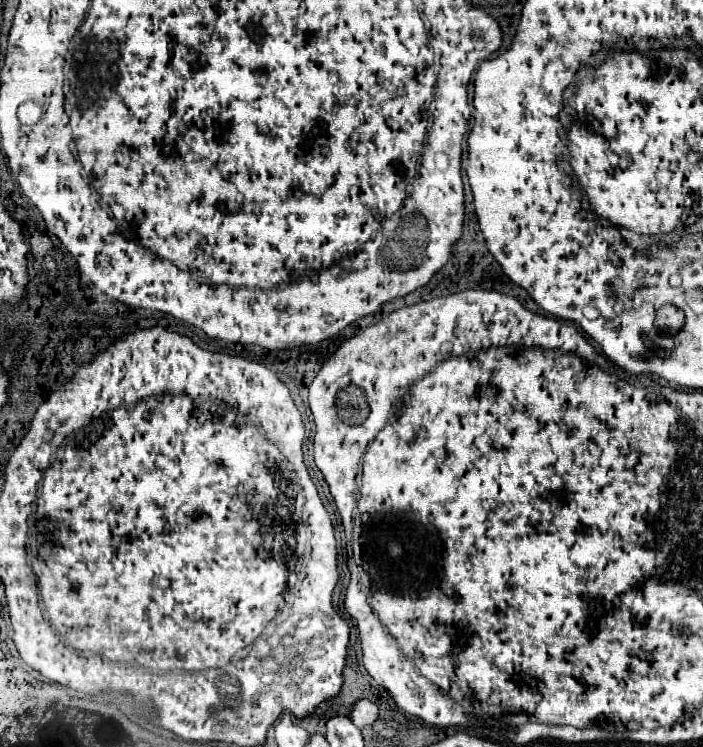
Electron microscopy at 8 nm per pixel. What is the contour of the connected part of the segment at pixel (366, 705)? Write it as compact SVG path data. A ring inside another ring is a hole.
M360 700L356 702L354 710L352 710L352 722L358 726L358 728L364 728L364 726L370 726L374 724L374 720L378 718L378 706L370 700Z

